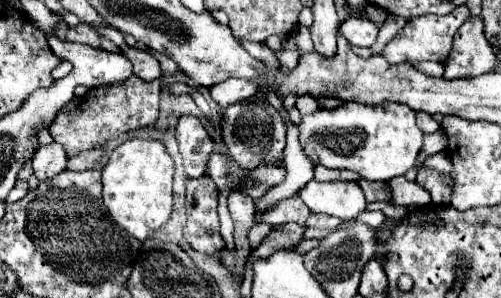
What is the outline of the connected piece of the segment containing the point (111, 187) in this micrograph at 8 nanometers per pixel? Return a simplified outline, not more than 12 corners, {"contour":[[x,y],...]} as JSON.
{"contour":[[126,139],[102,169],[112,219],[146,241],[172,213],[174,159]]}

